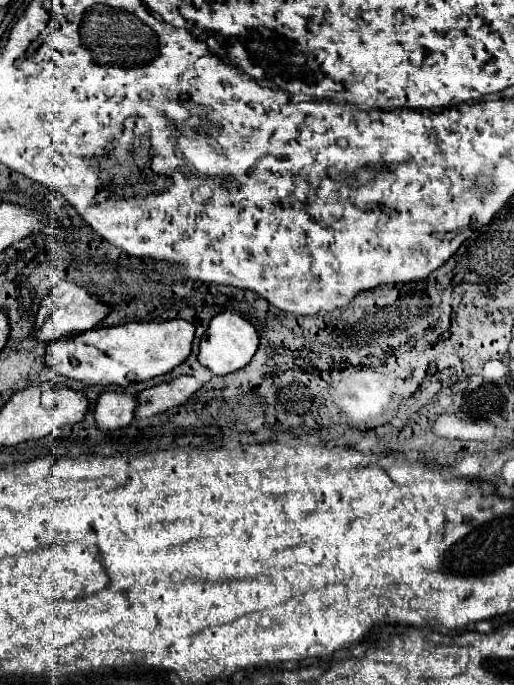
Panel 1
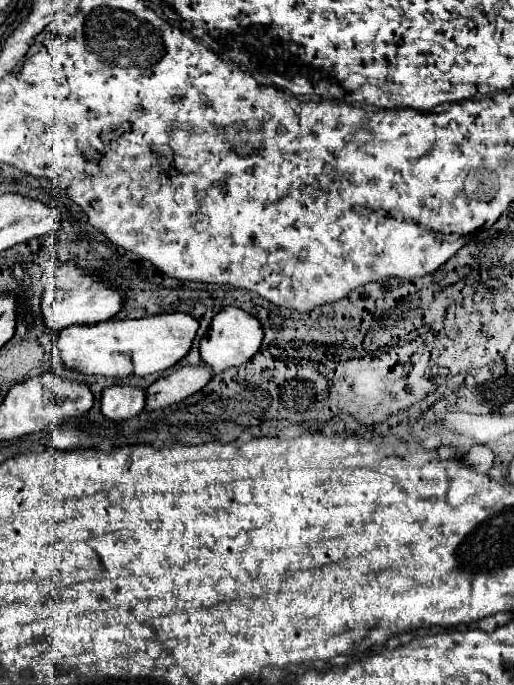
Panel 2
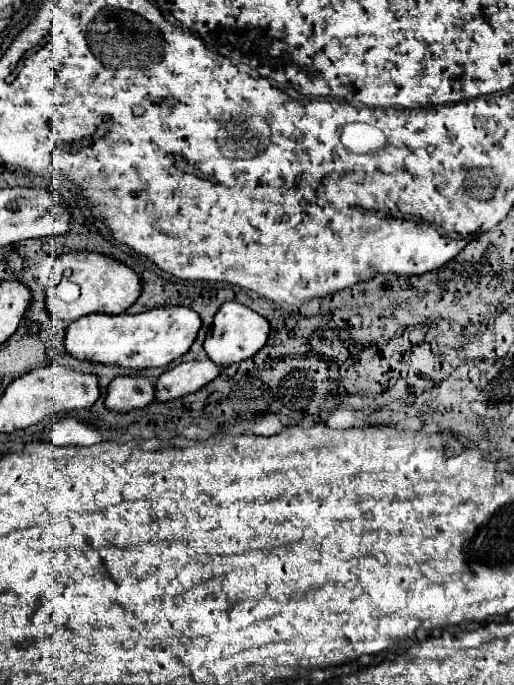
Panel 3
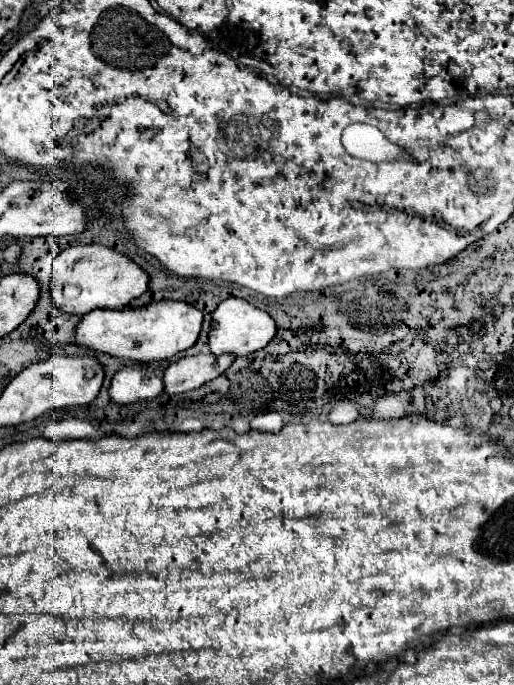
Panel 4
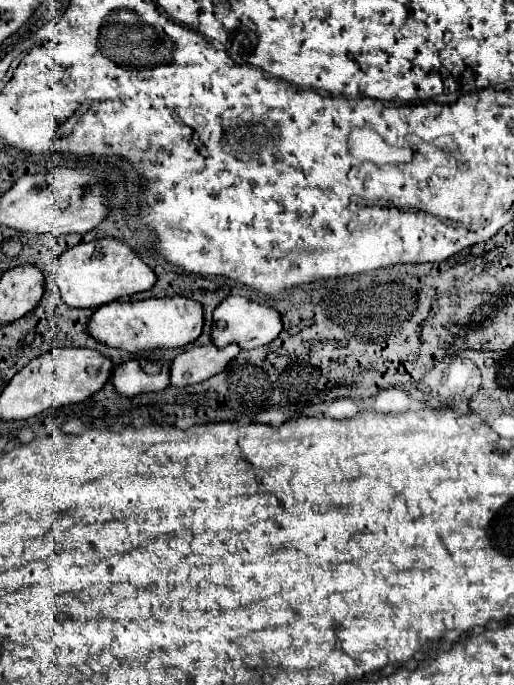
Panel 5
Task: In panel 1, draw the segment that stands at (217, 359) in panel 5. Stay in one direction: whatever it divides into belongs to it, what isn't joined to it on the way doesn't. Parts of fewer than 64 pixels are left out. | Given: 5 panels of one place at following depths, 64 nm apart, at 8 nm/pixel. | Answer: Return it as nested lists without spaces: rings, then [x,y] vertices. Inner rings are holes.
[[[180,376],[172,382],[166,384],[158,384],[154,388],[146,388],[138,394],[138,406],[134,416],[136,418],[150,418],[154,414],[166,412],[170,408],[176,408],[184,402],[188,402],[188,398],[200,388],[202,384],[194,378],[194,376]]]

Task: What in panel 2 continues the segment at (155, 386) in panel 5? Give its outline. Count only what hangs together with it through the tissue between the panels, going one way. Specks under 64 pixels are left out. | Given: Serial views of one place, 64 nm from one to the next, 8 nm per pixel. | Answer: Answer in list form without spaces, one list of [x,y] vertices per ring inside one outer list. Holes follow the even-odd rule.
[[[110,386],[102,392],[100,412],[110,422],[124,422],[144,410],[144,390],[136,386]]]

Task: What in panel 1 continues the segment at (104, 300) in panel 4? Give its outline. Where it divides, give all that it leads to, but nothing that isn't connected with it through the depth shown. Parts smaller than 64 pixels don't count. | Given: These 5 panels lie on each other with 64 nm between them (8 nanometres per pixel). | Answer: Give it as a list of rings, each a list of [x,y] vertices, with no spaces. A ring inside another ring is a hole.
[[[62,280],[48,298],[42,300],[38,314],[36,314],[36,322],[34,322],[34,330],[32,330],[32,338],[36,342],[58,342],[64,338],[74,338],[86,330],[92,330],[100,324],[100,320],[110,312],[110,306],[102,304],[96,296],[90,296],[84,288]]]

